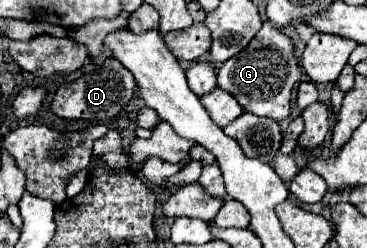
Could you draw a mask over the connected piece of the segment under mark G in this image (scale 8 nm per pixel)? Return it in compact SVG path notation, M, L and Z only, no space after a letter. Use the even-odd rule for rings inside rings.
M264 21L262 29L254 35L248 47L218 69L218 87L230 93L248 113L282 121L290 115L292 87L296 81L300 81L300 75L302 71L298 65L294 41L276 29L270 21Z

